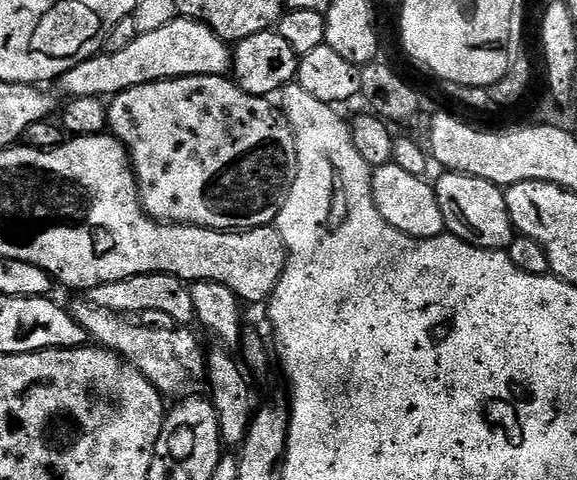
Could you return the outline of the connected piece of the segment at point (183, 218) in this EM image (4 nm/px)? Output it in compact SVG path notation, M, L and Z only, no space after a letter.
M216 74L215 76L187 76L186 78L172 78L171 80L163 80L162 82L152 82L151 84L143 84L139 88L127 88L121 94L112 95L111 101L108 103L108 133L116 136L125 149L129 151L129 161L133 167L133 175L137 178L137 191L141 197L141 207L145 209L146 214L151 218L156 218L158 222L175 222L183 226L206 226L209 230L227 230L236 232L239 230L254 230L260 226L273 226L277 221L279 212L283 208L283 204L287 200L287 196L291 192L291 184L297 181L297 137L293 134L293 127L285 121L284 113L276 105L273 106L268 97L257 98L253 94L243 92L236 81L230 80L228 77Z

